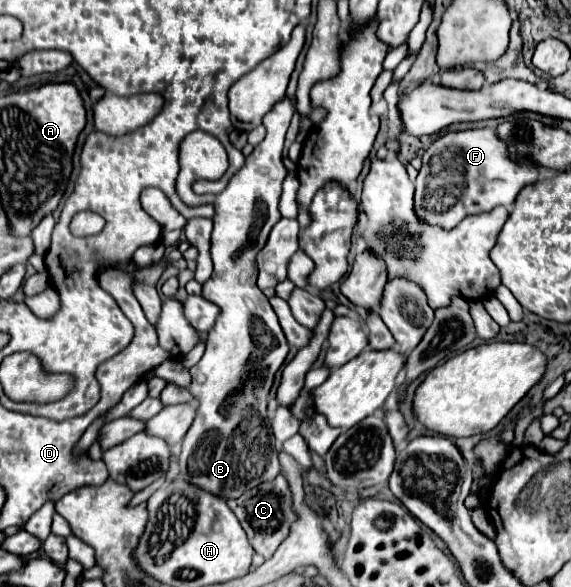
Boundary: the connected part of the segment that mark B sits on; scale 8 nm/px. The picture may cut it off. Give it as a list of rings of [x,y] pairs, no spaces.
[[[283,98],[265,118],[263,126],[267,130],[265,140],[251,152],[247,158],[245,166],[229,180],[227,188],[221,194],[195,194],[193,183],[198,179],[214,181],[220,179],[229,167],[227,152],[223,144],[207,134],[207,132],[191,132],[185,136],[181,142],[179,150],[179,164],[181,172],[177,178],[177,194],[181,200],[190,206],[200,206],[203,204],[213,204],[215,206],[215,216],[213,216],[213,234],[211,234],[211,256],[215,270],[211,278],[203,284],[203,296],[211,302],[215,302],[221,308],[221,316],[217,318],[215,326],[207,334],[207,344],[205,344],[205,354],[203,358],[189,370],[193,376],[193,382],[189,386],[191,394],[199,400],[197,408],[197,418],[189,432],[183,438],[181,454],[179,454],[179,476],[185,478],[185,482],[209,490],[209,494],[219,496],[223,500],[229,498],[239,498],[245,490],[251,490],[253,486],[273,480],[279,474],[279,452],[275,448],[275,438],[269,428],[267,420],[267,400],[269,400],[269,390],[273,386],[275,372],[283,364],[289,344],[285,340],[285,334],[279,326],[279,320],[265,298],[265,294],[257,288],[257,266],[255,266],[255,256],[259,250],[265,246],[269,230],[275,226],[275,222],[281,218],[277,204],[281,196],[281,184],[285,180],[287,168],[283,166],[283,142],[285,142],[285,132],[289,128],[291,116],[295,112],[295,104],[289,98]]]

